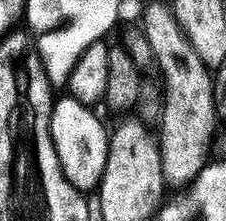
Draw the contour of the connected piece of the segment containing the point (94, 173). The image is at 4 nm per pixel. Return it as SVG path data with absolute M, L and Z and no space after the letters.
M63 94L55 99L50 115L50 133L56 146L56 158L60 158L60 166L72 186L83 194L95 191L102 181L110 145L108 128L102 125L101 118L94 111L91 105L81 104L75 96Z

